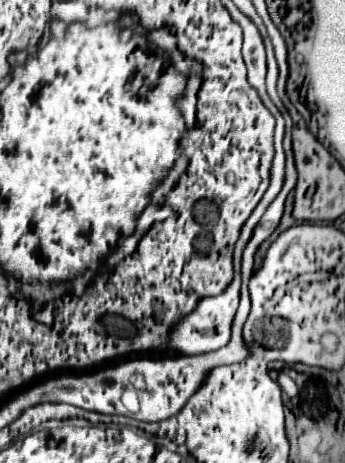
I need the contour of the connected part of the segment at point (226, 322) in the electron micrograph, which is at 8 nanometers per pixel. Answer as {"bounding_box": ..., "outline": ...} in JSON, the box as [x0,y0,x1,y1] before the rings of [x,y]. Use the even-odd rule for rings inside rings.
{"bounding_box":[169,270,241,354],"outline":[[[235,270],[235,278],[223,294],[213,296],[213,298],[203,298],[197,304],[195,312],[187,314],[187,318],[183,318],[171,330],[169,346],[183,354],[203,354],[203,352],[211,352],[211,350],[219,350],[219,348],[227,346],[227,342],[231,340],[231,322],[239,308],[239,290],[241,290],[241,274],[239,274],[239,270]]]}

